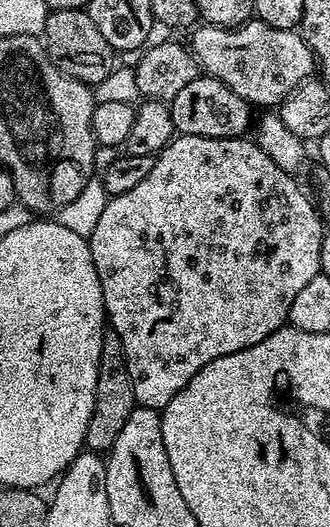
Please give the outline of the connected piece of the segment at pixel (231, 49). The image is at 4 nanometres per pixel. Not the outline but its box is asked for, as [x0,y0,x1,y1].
[190,17,313,109]

